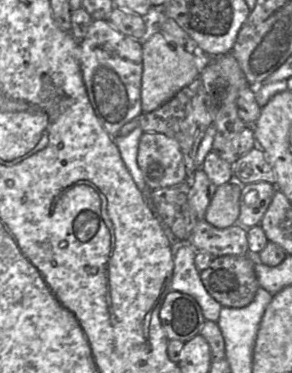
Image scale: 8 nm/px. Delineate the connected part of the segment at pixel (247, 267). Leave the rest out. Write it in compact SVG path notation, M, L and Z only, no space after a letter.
M226 255L213 258L210 265L200 271L200 278L206 291L222 307L248 306L260 288L254 270L255 259L253 255Z

